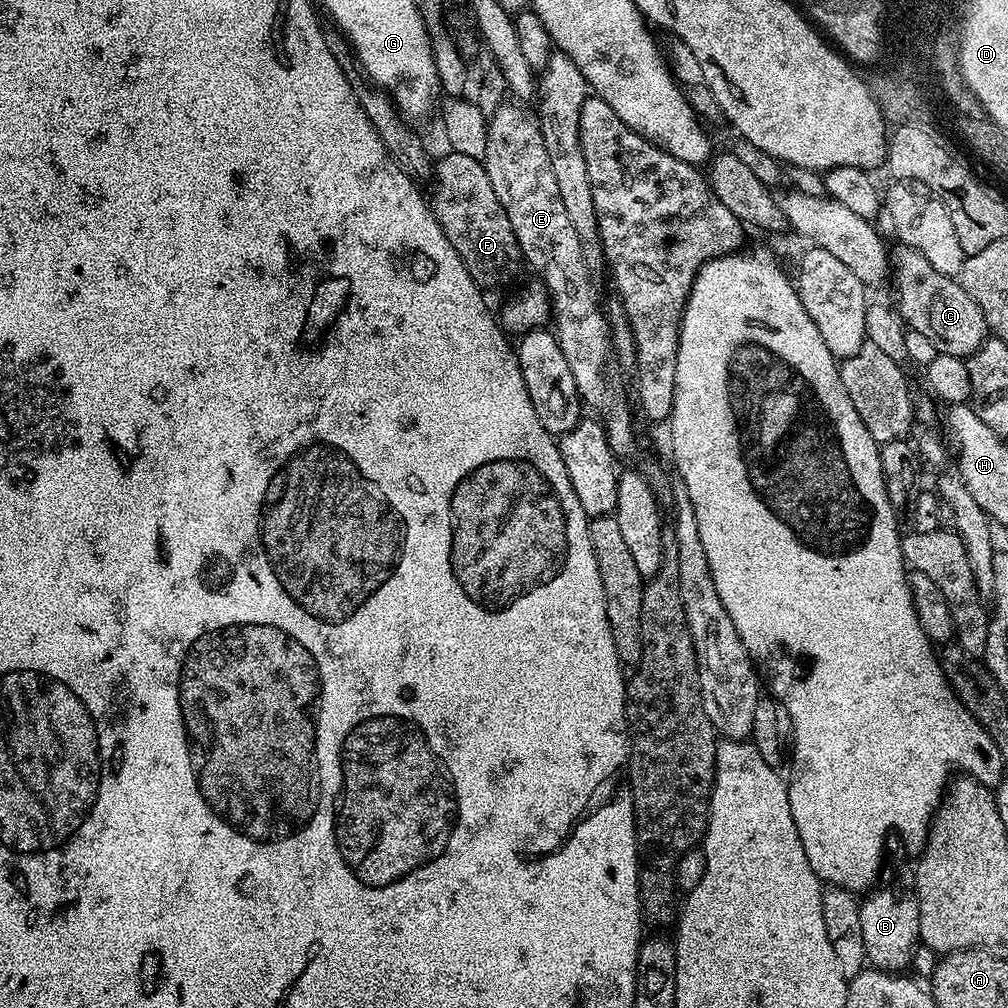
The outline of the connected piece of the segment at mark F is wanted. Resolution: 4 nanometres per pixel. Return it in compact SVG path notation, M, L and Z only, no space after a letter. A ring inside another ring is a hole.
M449 151L448 156L437 159L434 164L434 181L436 185L430 192L432 213L436 215L436 221L442 226L446 238L450 238L450 246L458 250L458 258L466 266L470 278L481 290L488 288L500 288L508 284L520 272L522 257L518 238L514 234L514 226L510 226L510 218L506 218L506 210L502 210L502 202L498 202L498 194L494 194L494 186L490 186L490 174L486 174L483 163L466 154Z

